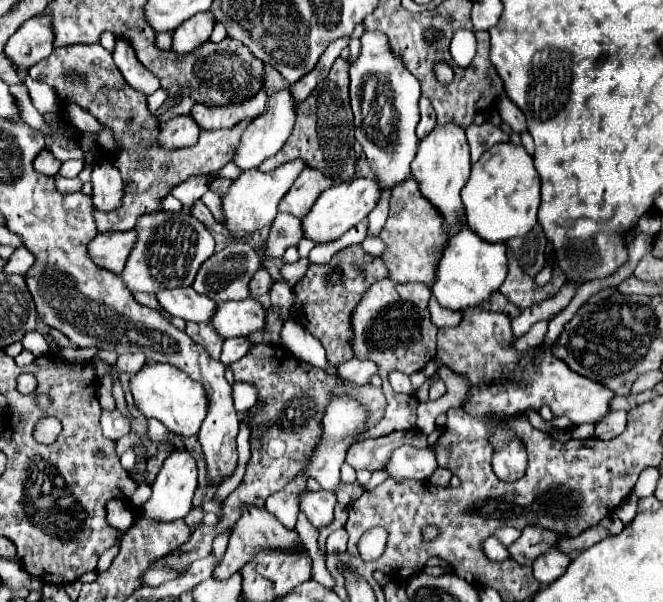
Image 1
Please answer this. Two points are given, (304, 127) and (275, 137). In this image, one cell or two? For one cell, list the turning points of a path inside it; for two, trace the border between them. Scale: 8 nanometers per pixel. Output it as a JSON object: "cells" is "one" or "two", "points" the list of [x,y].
{"cells":"two","points":[[259,167],[267,158],[273,157],[285,145],[296,122],[297,106]]}

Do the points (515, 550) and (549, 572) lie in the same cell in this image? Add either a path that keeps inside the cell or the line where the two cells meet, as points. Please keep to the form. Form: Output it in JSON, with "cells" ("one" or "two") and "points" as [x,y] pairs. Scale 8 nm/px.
{"cells":"two","points":[[531,566],[533,561],[536,558],[538,558],[541,554],[544,554],[547,550],[557,548]]}

